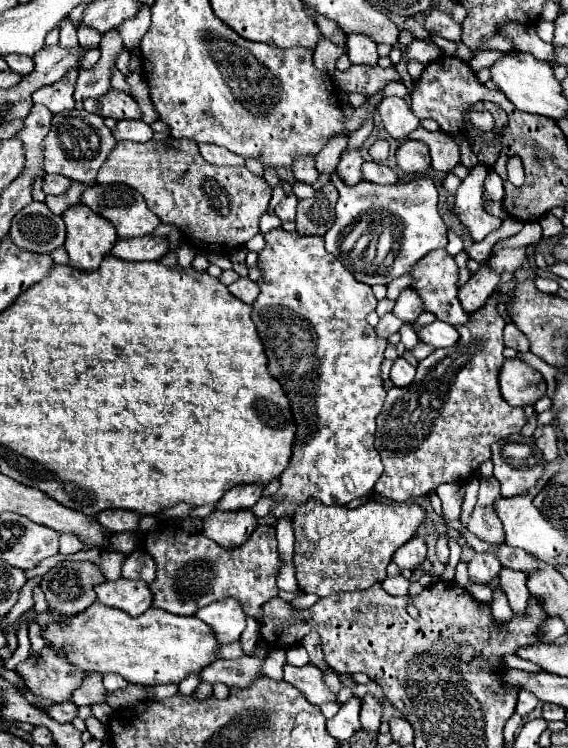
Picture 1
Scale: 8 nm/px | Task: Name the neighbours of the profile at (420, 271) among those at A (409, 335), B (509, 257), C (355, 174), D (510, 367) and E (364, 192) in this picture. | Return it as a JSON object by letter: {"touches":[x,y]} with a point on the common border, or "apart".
{"A":"apart","B":"apart","C":"apart","D":"apart","E":{"touches":[425,255]}}

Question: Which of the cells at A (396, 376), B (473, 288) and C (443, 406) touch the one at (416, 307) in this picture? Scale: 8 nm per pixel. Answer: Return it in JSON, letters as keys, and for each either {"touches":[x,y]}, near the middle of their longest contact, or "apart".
{"A":"apart","B":"apart","C":"apart"}

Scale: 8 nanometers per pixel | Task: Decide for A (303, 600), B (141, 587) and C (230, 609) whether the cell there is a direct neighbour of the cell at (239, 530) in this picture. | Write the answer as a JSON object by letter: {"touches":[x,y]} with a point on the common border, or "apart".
{"A":"apart","B":"apart","C":"apart"}

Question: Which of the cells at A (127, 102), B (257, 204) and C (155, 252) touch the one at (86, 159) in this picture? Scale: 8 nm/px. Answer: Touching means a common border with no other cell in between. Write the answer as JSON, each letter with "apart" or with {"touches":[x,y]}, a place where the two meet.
{"A":{"touches":[94,112]},"B":{"touches":[105,161]},"C":"apart"}

